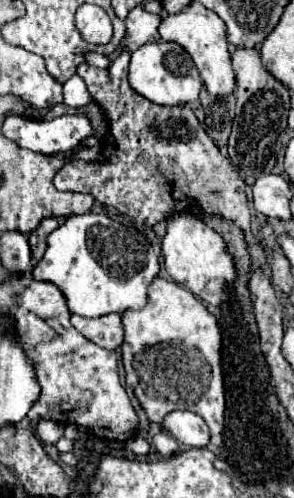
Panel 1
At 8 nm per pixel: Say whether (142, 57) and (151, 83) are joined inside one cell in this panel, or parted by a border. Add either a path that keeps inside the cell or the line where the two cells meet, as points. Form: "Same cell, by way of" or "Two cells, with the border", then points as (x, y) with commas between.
Same cell, by way of (157, 80)

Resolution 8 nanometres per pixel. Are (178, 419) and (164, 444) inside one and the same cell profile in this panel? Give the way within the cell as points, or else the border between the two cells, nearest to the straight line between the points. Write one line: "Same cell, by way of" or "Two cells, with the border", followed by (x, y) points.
Two cells, with the border (159, 429), (163, 429), (164, 431), (167, 431), (169, 434), (171, 434), (173, 438), (176, 438), (176, 441), (180, 442), (180, 445), (182, 447)

